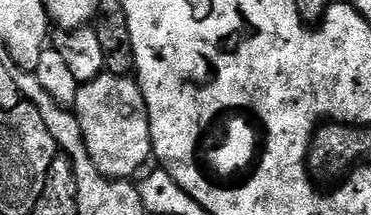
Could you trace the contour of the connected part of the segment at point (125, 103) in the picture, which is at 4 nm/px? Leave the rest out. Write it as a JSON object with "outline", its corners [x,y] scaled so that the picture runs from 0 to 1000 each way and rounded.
{"outline":[[[286,335],[256,372],[216,386],[191,507],[208,540],[240,740],[278,819],[348,837],[391,749],[404,749],[412,674],[396,484],[356,358]]]}

